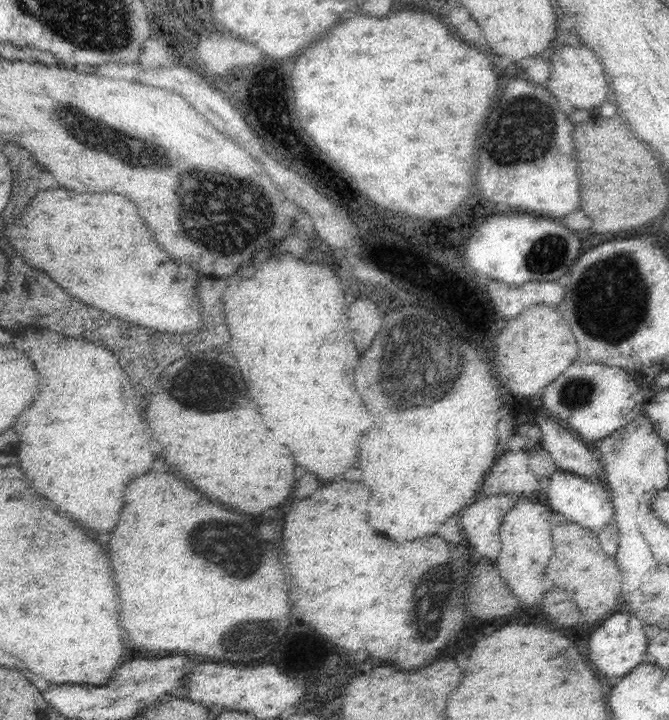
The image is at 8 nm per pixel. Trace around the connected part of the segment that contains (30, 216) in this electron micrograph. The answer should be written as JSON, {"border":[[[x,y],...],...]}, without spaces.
{"border":[[[58,188],[58,190],[46,190],[46,192],[38,192],[36,198],[32,200],[32,204],[26,206],[26,210],[22,212],[20,220],[16,220],[12,226],[8,226],[4,230],[4,234],[8,236],[10,244],[16,248],[18,254],[24,254],[24,260],[32,266],[36,266],[38,270],[46,272],[58,286],[62,286],[68,294],[72,294],[74,298],[78,300],[84,300],[86,306],[94,306],[98,310],[104,310],[104,312],[112,312],[114,316],[118,316],[120,320],[124,322],[132,322],[136,326],[144,326],[144,328],[150,328],[150,330],[156,330],[156,332],[162,332],[162,334],[172,334],[172,332],[196,332],[200,326],[202,326],[202,316],[200,312],[194,308],[194,298],[196,298],[196,288],[198,288],[198,272],[194,268],[190,268],[188,264],[182,264],[178,260],[172,260],[168,256],[168,252],[154,240],[154,236],[150,234],[148,226],[144,224],[144,220],[140,218],[136,206],[126,200],[124,196],[116,196],[116,194],[76,194],[72,190],[64,190],[64,188]]]}

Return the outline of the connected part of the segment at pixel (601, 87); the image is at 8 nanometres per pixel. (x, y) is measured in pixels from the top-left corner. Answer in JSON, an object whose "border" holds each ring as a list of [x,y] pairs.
{"border":[[[574,46],[558,48],[552,54],[550,64],[552,74],[548,78],[546,88],[552,92],[554,98],[568,102],[564,104],[568,110],[580,109],[595,113],[603,102],[609,101],[610,92],[603,66],[590,48],[574,48]]]}

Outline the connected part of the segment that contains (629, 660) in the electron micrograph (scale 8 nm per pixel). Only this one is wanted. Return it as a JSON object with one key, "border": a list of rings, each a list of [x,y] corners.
{"border":[[[616,612],[610,618],[602,620],[602,626],[598,626],[592,636],[590,636],[590,662],[592,666],[602,672],[608,678],[616,678],[616,680],[626,676],[628,672],[632,672],[638,664],[644,662],[644,656],[647,654],[649,640],[644,636],[644,622],[636,616],[630,614],[622,614]]]}

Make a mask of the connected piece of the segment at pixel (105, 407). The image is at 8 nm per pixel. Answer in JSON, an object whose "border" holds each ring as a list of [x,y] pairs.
{"border":[[[36,328],[13,336],[14,348],[24,352],[36,366],[40,376],[40,398],[16,422],[20,436],[20,468],[32,480],[38,494],[44,494],[60,510],[68,510],[84,528],[94,532],[112,532],[120,520],[124,490],[136,476],[152,470],[154,454],[150,448],[150,432],[140,416],[126,414],[132,410],[130,382],[118,360],[100,344],[80,338],[64,338],[52,330]]]}

